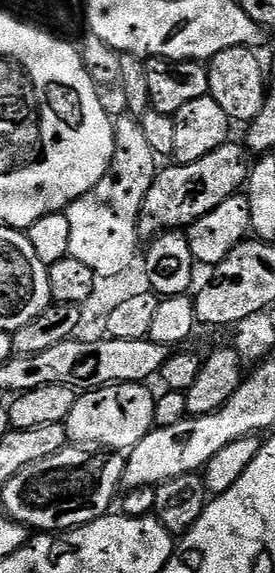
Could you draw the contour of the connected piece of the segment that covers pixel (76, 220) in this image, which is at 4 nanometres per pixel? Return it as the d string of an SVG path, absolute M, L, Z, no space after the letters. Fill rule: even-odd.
M129 116L117 117L114 125L116 127L116 151L112 157L110 168L90 192L86 192L78 200L71 202L66 208L68 219L70 220L70 248L68 257L74 260L82 260L95 272L97 279L116 278L119 274L124 274L132 266L132 261L137 261L138 251L142 246L140 237L140 213L142 204L146 200L146 192L154 184L158 173L158 156L154 148L150 148L146 136L142 133L139 121Z

